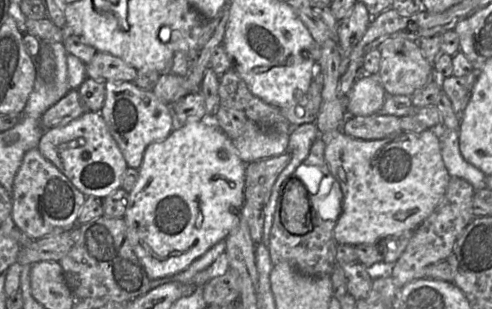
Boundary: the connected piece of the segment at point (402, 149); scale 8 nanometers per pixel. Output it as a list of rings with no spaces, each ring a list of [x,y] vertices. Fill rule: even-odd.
[[[342,129],[321,133],[320,136],[325,143],[325,160],[341,191],[340,214],[333,229],[338,244],[373,244],[387,236],[415,230],[446,193],[451,176],[443,162],[440,139],[431,129],[401,131],[378,140],[353,138]]]

